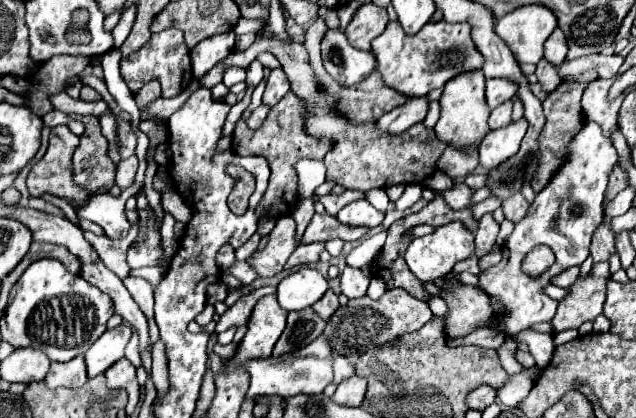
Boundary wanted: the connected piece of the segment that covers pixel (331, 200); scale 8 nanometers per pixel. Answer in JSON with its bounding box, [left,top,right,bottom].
[316,190,363,216]

